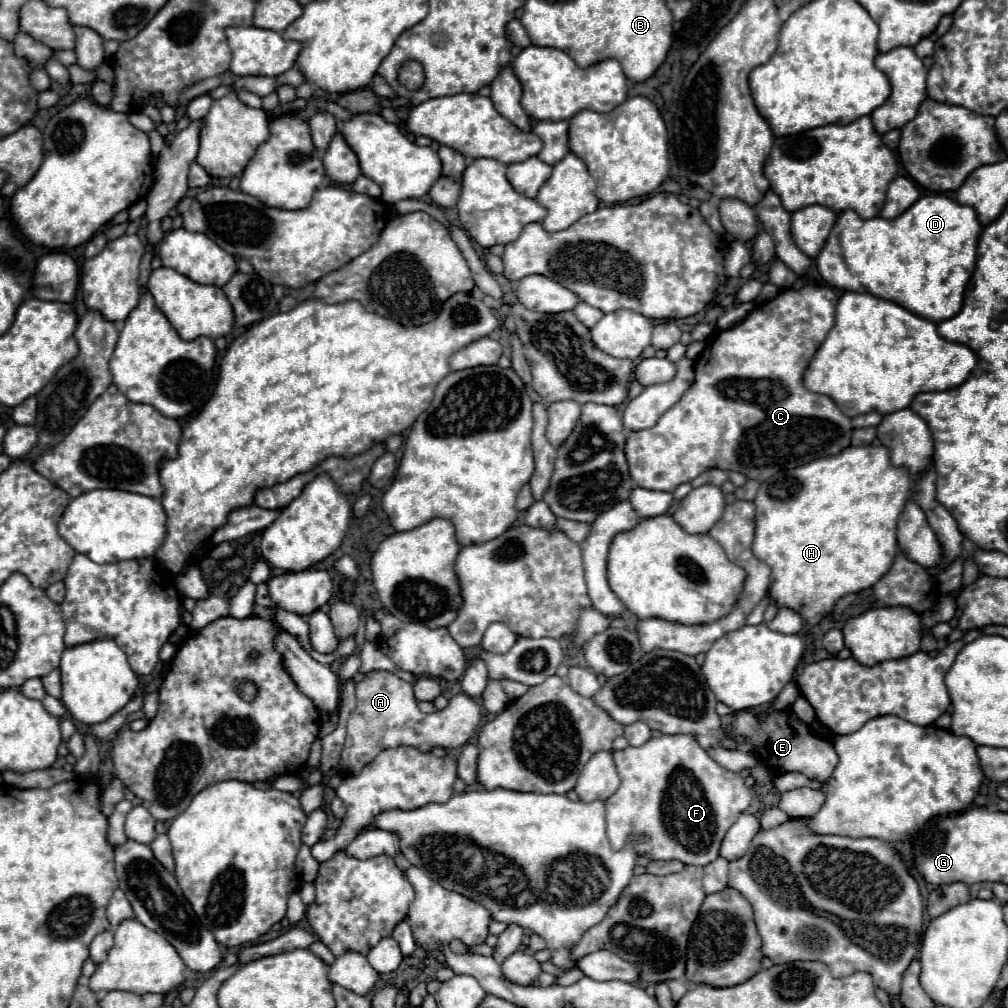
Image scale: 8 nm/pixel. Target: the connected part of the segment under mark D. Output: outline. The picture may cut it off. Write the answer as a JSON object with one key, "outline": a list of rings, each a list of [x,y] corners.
{"outline":[[[924,195],[894,219],[862,219],[848,209],[838,215],[816,265],[830,287],[868,291],[914,311],[914,315],[942,323],[962,309],[980,233],[982,225],[974,207],[946,195]]]}

